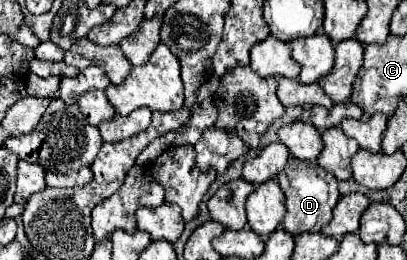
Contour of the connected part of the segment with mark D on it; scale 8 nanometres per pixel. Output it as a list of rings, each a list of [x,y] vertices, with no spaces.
[[[289,157],[285,169],[277,175],[277,181],[279,181],[279,185],[287,197],[285,199],[287,211],[279,223],[281,229],[289,231],[291,235],[299,235],[305,231],[311,231],[311,233],[321,231],[325,225],[331,223],[331,217],[333,217],[331,211],[339,201],[339,191],[337,191],[337,179],[329,171]]]

